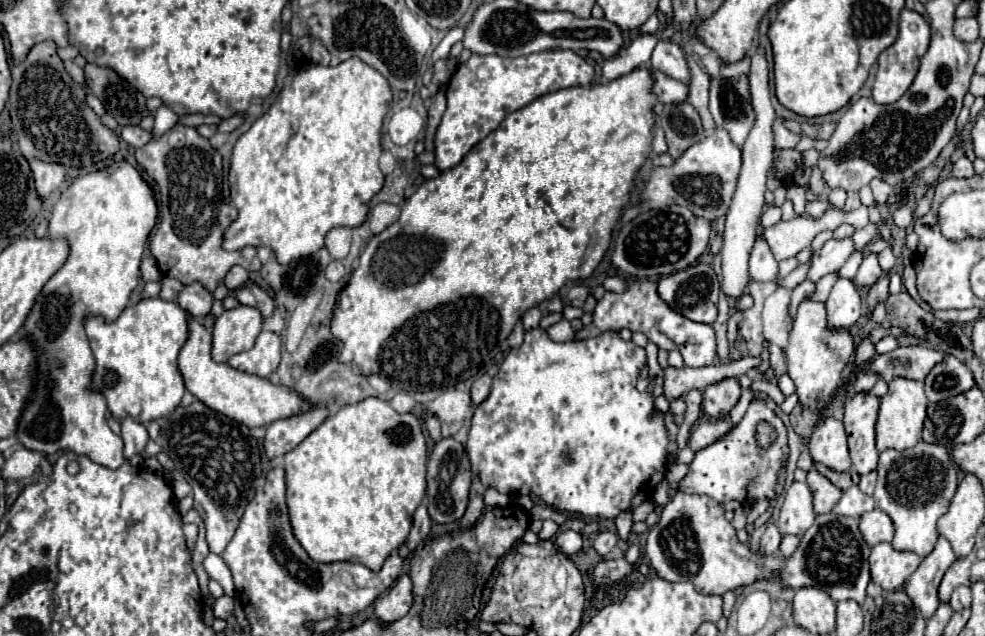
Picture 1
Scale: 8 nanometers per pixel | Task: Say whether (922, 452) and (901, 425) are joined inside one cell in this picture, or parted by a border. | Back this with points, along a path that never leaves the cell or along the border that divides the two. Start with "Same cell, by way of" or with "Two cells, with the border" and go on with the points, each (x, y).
Two cells, with the border (879, 453), (885, 452), (889, 449), (899, 451), (908, 450), (908, 448), (913, 448), (914, 446), (916, 446), (918, 442), (923, 441)

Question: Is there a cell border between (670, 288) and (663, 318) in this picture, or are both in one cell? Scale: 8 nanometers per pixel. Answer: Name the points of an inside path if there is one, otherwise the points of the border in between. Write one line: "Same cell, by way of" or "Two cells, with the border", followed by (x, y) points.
Two cells, with the border (657, 281), (657, 293), (664, 300), (665, 305), (668, 305), (669, 309), (681, 314), (684, 318), (691, 320)

